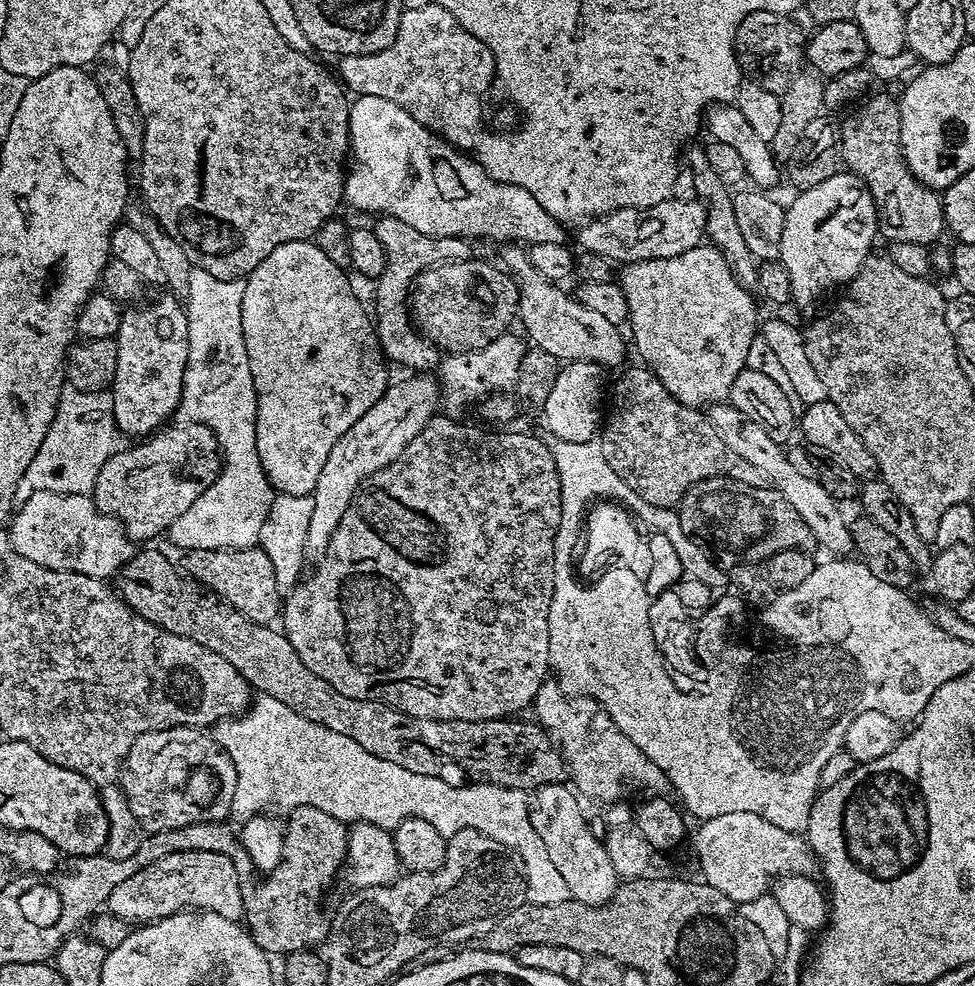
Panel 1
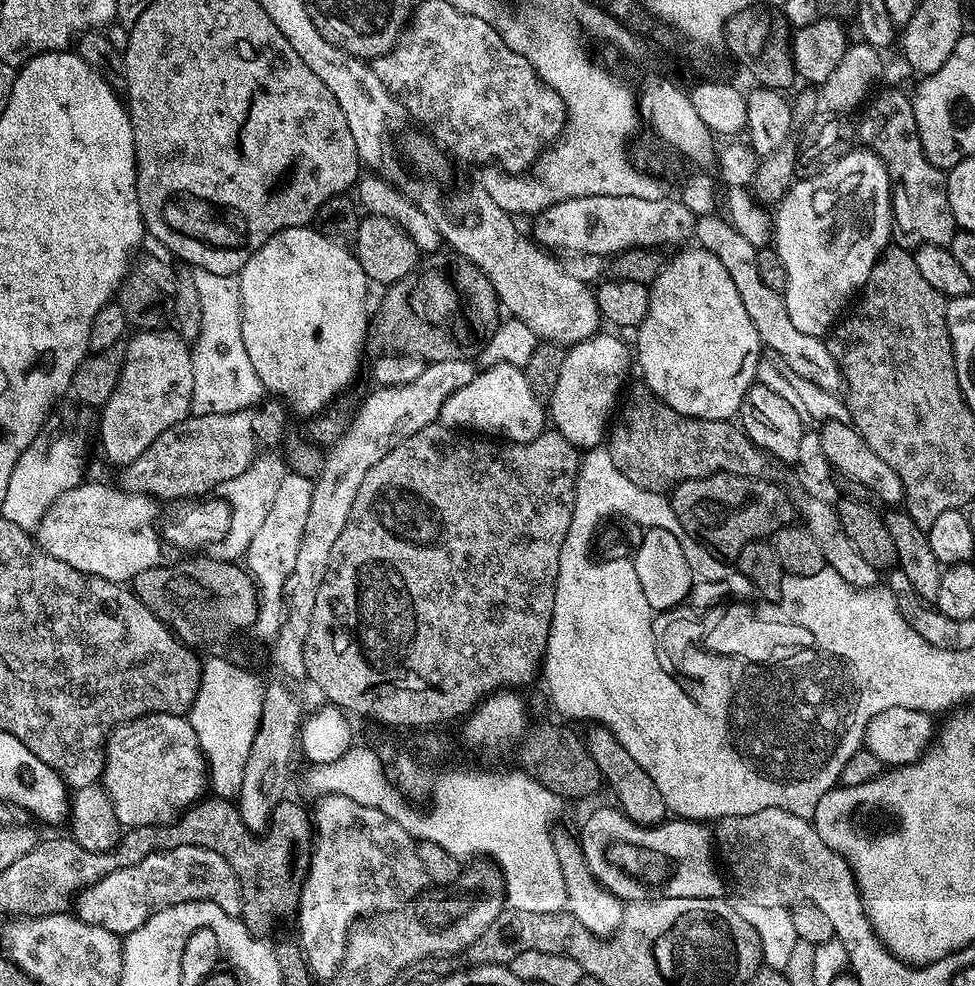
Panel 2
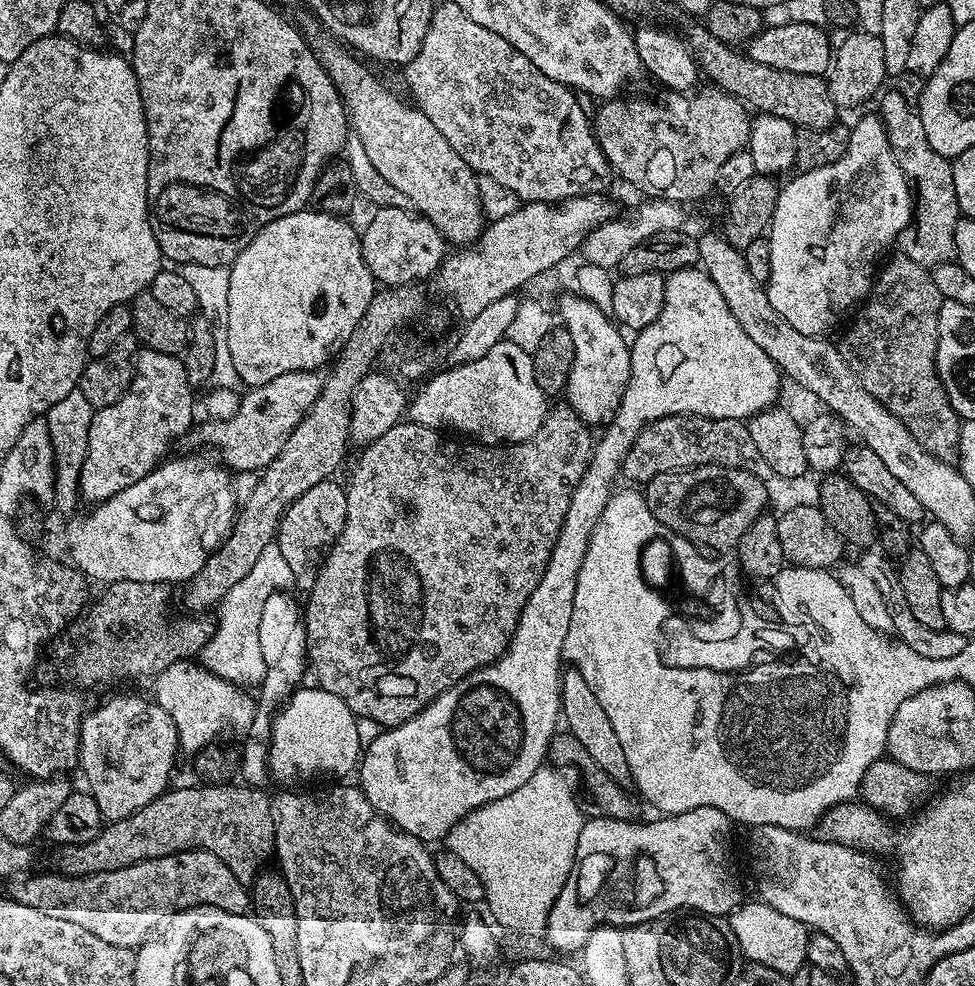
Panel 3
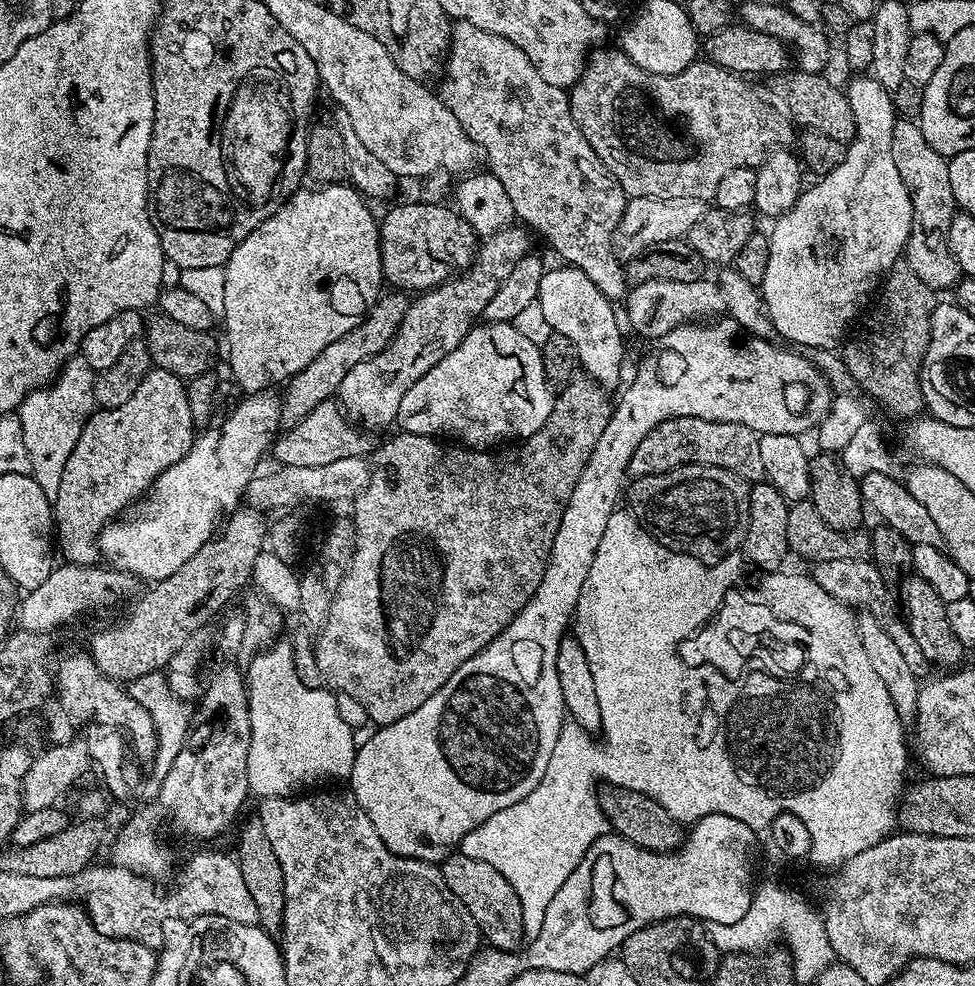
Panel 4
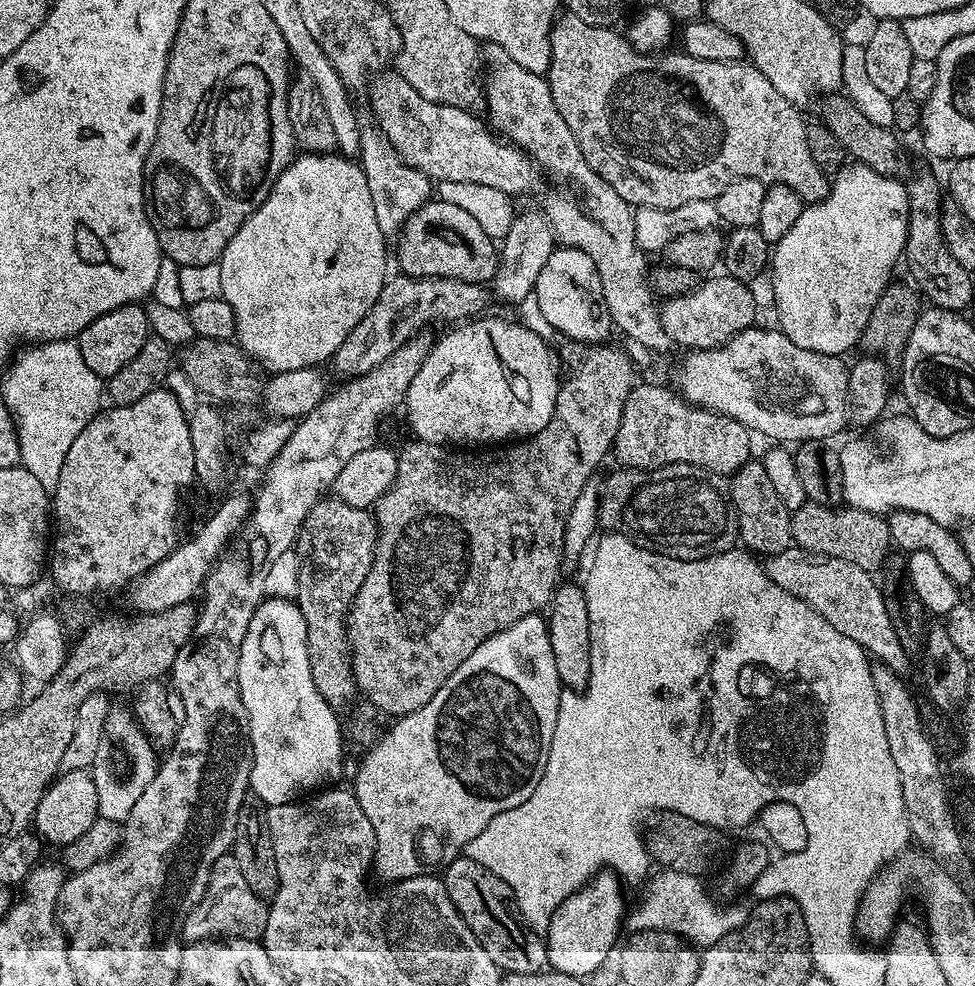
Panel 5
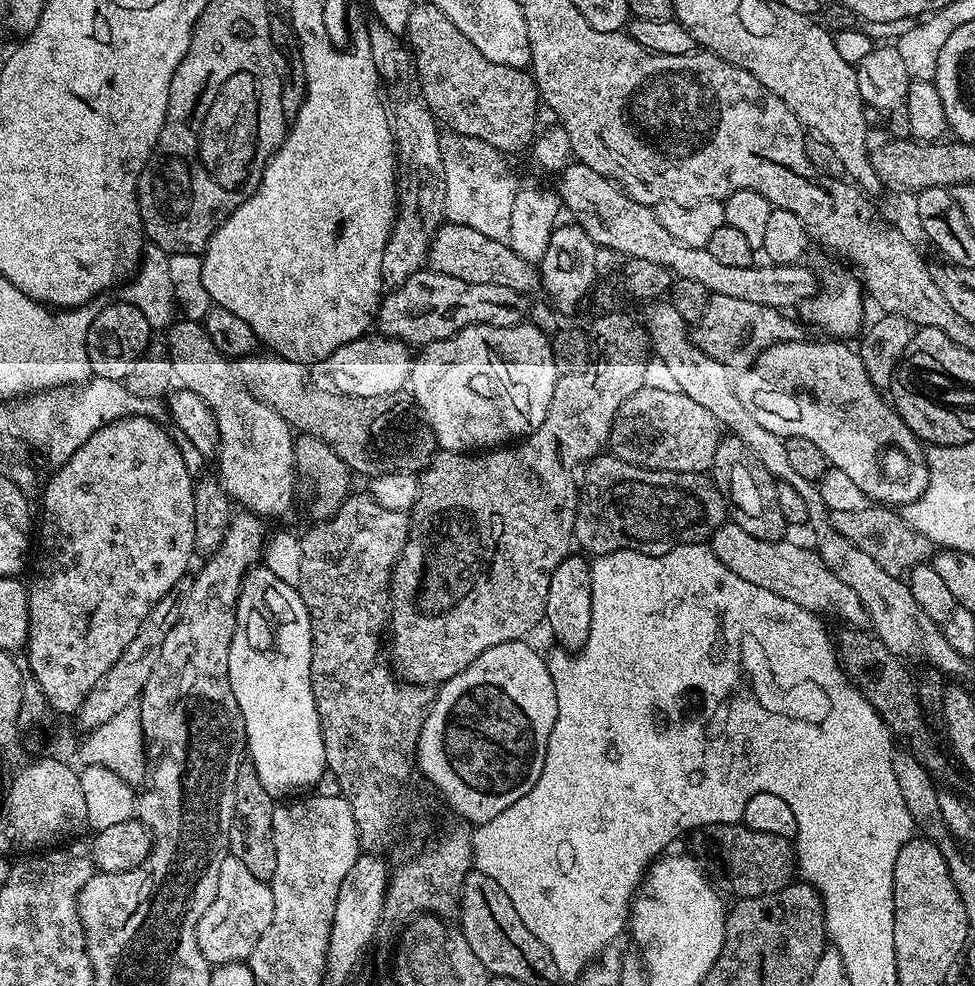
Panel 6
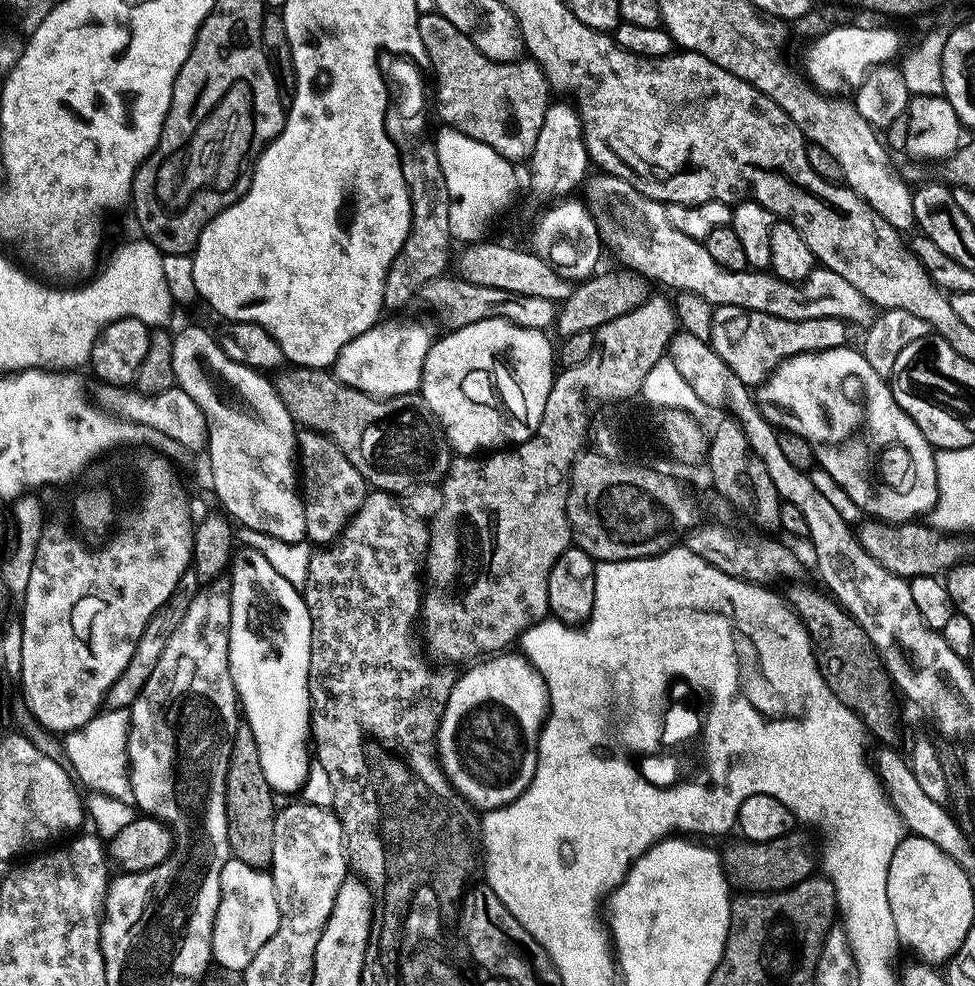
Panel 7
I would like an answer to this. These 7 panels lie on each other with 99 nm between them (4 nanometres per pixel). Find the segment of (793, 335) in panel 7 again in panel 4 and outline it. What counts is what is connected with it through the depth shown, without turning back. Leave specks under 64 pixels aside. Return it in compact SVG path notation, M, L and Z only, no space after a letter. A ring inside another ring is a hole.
M664 278L631 285L622 307L628 315L628 324L649 342L655 342L670 334L680 324L695 321L697 318L716 318L725 311L724 298L720 285L715 279L703 278L694 282L667 281Z

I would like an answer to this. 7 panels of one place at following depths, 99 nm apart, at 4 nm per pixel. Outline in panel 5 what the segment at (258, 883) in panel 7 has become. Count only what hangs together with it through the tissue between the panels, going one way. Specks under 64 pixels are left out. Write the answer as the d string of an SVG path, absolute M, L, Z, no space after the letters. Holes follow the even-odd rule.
M229 854L214 862L204 897L182 921L182 936L188 942L213 938L259 941L266 930L267 917L268 904L250 890L246 878L242 878L242 870L238 870L238 862Z

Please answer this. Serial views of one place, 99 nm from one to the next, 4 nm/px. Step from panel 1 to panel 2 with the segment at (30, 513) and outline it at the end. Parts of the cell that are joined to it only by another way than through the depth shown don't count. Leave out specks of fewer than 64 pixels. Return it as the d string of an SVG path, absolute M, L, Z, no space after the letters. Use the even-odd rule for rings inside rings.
M82 482L76 488L66 490L59 498L52 503L50 510L46 510L46 514L40 520L40 525L36 527L34 539L46 554L50 554L54 558L58 558L62 562L66 562L66 566L74 566L74 570L82 570L86 574L94 574L103 580L115 580L117 582L130 582L138 574L142 574L142 570L150 570L152 568L152 560L156 560L156 540L152 540L152 532L148 532L148 520L144 520L144 500L136 500L138 493L126 492L120 486L111 488L108 484L88 484Z

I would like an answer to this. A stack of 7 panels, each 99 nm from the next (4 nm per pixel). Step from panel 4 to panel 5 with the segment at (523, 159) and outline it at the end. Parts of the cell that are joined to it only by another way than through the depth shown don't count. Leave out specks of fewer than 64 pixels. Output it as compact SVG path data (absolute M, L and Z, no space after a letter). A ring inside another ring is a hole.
M488 44L484 50L484 64L486 75L484 78L484 102L488 104L487 121L491 129L506 139L509 143L523 149L528 156L532 157L541 171L547 177L552 177L569 184L576 190L580 190L584 195L585 204L578 206L575 198L570 194L564 194L556 199L552 209L547 209L546 215L551 222L552 232L556 236L559 247L582 250L590 254L590 262L600 275L602 282L602 298L606 302L606 310L610 314L613 325L620 328L628 335L631 342L642 342L649 352L659 354L670 348L670 341L666 330L660 321L660 309L657 297L654 295L649 284L650 264L647 264L645 252L636 245L636 235L634 234L634 208L601 178L599 174L588 165L588 157L582 154L581 147L578 146L577 139L563 121L558 108L554 105L554 98L550 92L547 79L540 74L528 72L519 66L508 53L500 46Z

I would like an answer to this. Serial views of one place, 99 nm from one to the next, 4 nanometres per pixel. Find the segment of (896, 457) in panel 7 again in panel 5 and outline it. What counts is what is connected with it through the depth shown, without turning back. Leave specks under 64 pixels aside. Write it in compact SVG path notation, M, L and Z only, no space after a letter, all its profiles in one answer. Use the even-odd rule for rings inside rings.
M761 326L747 328L721 348L701 348L687 353L680 364L679 395L690 404L708 408L723 416L742 422L753 433L761 432L772 442L803 442L806 440L827 441L828 436L840 432L850 420L850 395L848 393L848 371L845 361L839 356L818 354L814 350L802 350L794 346L790 338L779 330L767 332Z

